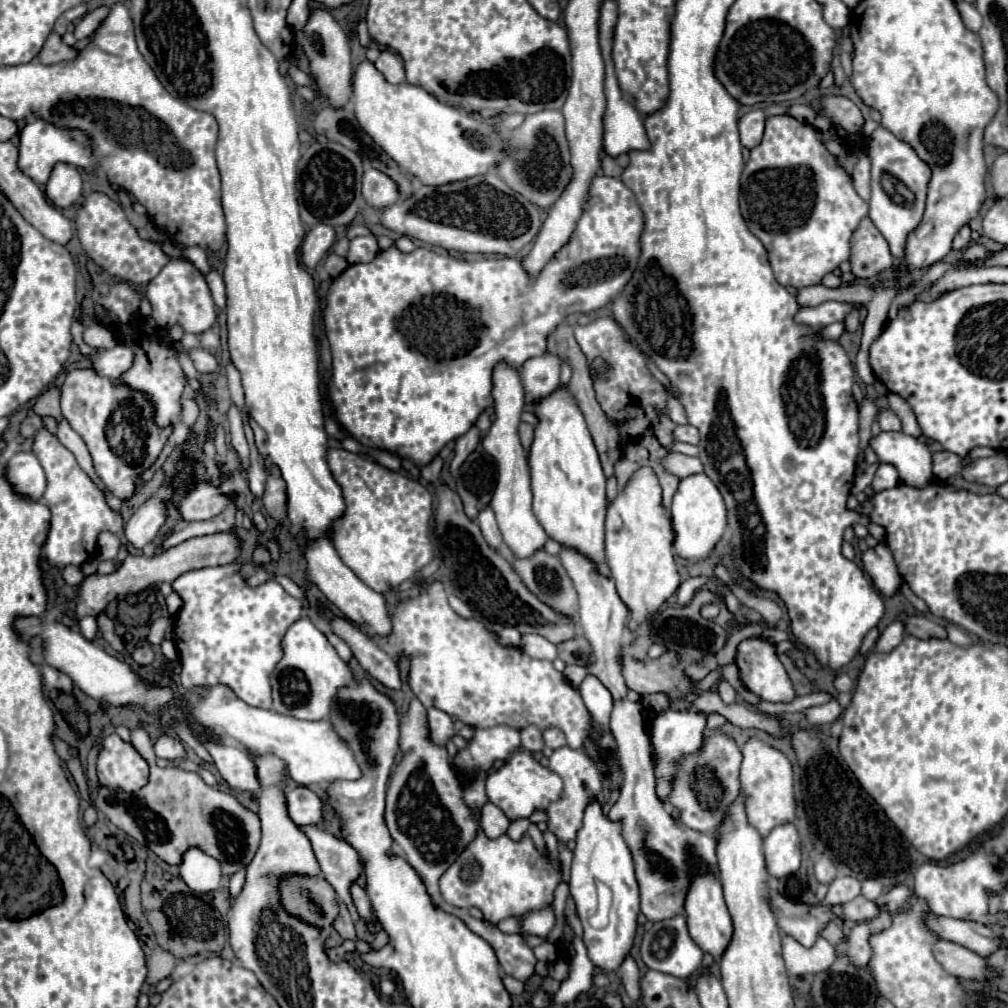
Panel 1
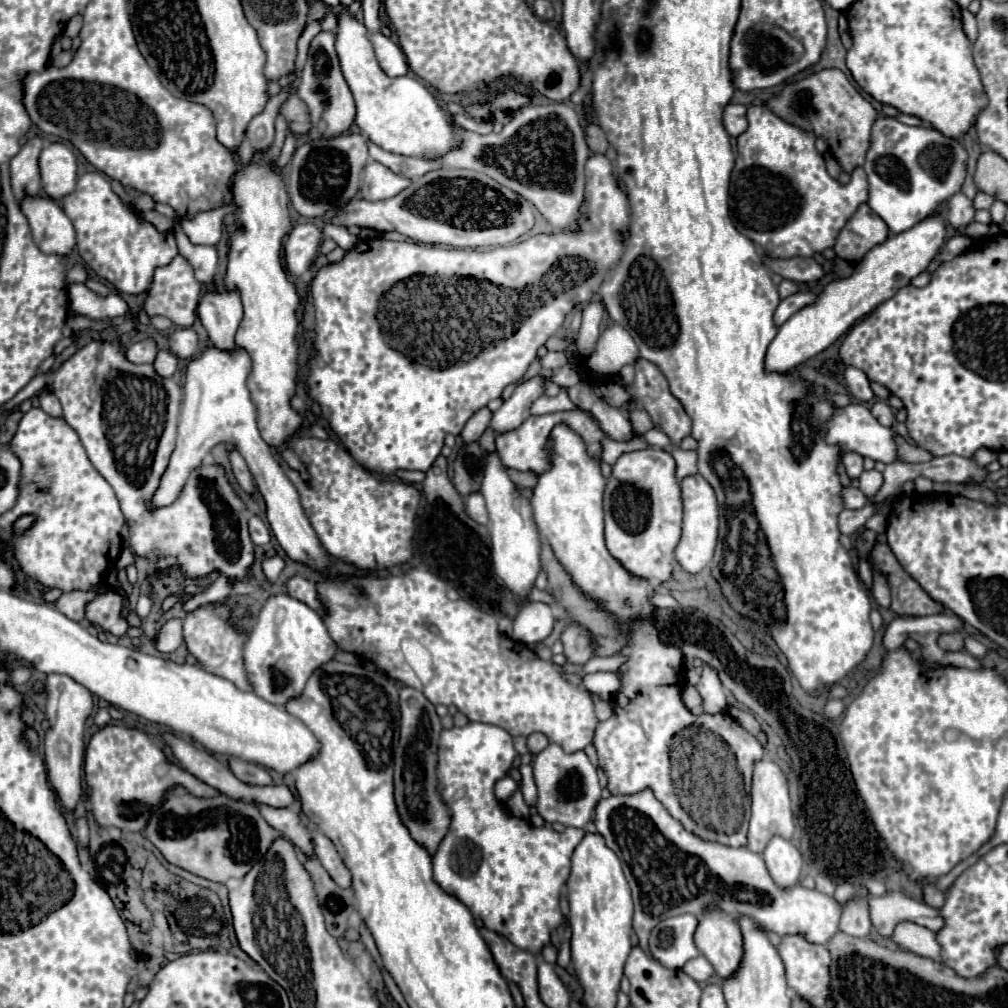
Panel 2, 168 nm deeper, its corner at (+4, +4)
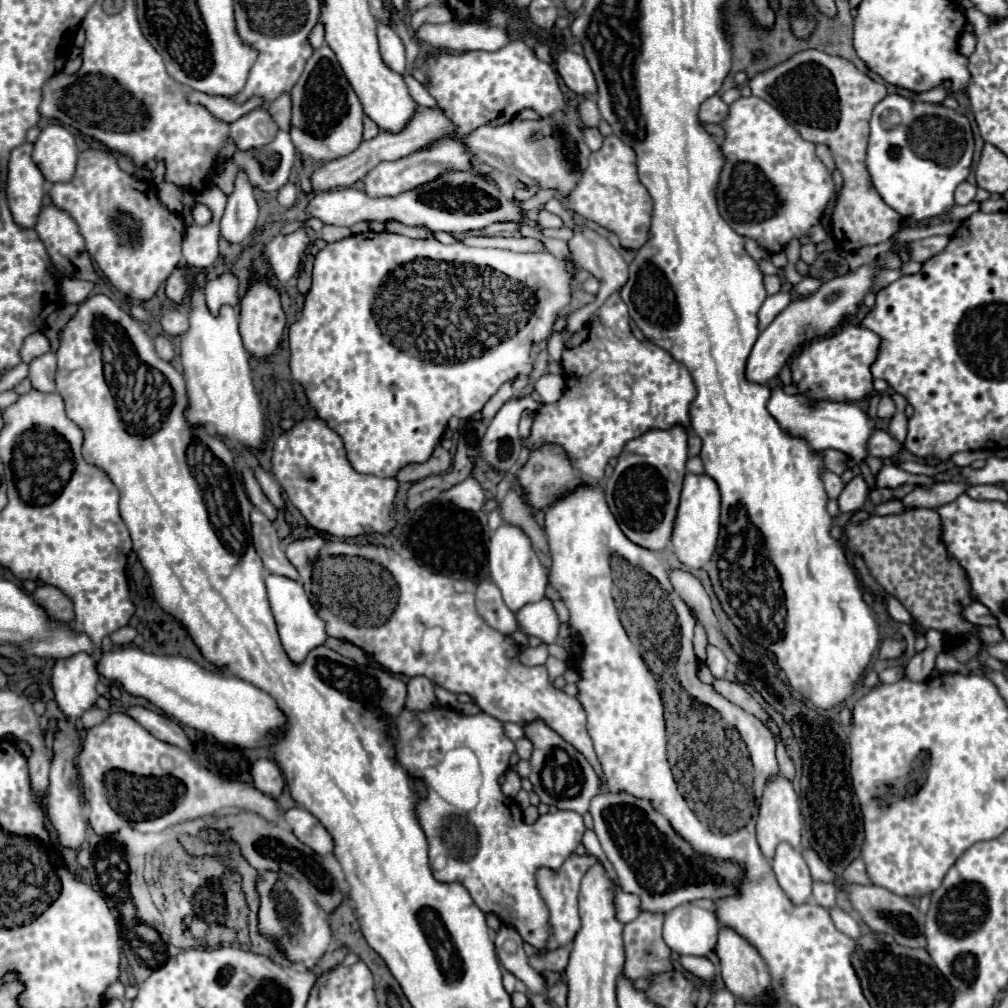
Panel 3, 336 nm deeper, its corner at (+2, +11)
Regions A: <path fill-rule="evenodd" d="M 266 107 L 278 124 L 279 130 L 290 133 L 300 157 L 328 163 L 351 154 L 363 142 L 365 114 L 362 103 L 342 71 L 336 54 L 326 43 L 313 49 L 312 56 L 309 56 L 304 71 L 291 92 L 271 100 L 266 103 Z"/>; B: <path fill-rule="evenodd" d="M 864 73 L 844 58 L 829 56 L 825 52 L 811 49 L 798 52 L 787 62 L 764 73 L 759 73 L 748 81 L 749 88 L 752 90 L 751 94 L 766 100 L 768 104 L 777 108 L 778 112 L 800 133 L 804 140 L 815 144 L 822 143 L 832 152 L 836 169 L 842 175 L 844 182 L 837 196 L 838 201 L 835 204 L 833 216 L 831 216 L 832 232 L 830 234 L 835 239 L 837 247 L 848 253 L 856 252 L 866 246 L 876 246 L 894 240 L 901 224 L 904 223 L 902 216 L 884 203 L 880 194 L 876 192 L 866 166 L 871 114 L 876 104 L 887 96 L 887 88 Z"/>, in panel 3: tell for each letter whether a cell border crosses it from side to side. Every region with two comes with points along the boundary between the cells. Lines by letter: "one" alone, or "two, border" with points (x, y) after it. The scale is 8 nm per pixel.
A: two, border (290, 93), (291, 118), (289, 131)
B: one

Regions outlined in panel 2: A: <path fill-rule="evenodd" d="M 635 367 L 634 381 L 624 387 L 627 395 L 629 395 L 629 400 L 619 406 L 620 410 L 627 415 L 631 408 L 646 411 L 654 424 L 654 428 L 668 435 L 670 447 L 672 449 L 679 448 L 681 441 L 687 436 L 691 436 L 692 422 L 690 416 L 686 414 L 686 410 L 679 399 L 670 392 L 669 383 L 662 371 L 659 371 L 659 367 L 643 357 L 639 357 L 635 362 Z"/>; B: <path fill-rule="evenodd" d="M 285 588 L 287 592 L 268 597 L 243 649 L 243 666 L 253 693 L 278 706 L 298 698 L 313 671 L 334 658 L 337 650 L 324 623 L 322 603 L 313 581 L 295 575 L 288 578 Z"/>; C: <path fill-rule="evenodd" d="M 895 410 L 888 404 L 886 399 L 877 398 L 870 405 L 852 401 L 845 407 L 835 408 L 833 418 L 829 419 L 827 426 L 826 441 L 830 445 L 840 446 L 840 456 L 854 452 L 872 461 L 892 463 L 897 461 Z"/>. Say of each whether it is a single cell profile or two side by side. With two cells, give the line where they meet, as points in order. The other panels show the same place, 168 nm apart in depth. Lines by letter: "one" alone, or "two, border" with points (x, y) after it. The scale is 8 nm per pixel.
A: one
B: two, border (286, 592), (304, 602), (321, 613)
C: two, border (870, 405), (869, 411), (871, 414), (885, 426), (893, 428)

